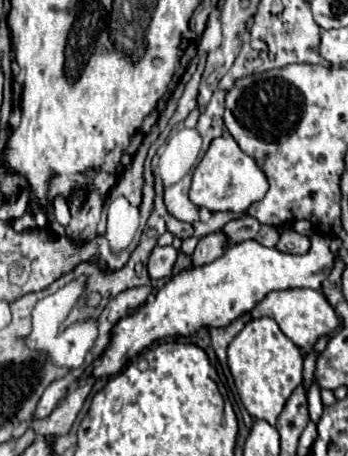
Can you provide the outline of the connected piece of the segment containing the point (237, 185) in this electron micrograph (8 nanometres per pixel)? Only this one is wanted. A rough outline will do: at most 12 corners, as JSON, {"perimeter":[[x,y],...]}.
{"perimeter":[[229,132],[193,170],[189,198],[247,212],[269,188]]}

